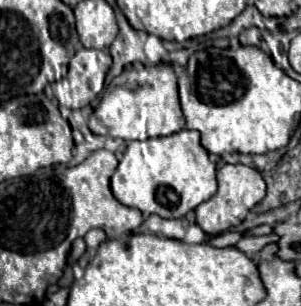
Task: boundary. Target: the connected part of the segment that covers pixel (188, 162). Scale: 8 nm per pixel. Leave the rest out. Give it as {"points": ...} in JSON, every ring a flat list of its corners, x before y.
{"points":[[181,129,161,139,124,141,126,149,120,147,119,138,103,136,103,149,114,151,119,163,111,177,111,191,117,201,127,207,135,207,145,215,159,215,163,219,181,219,203,201,211,199,217,191,215,163,201,147,199,131]]}

